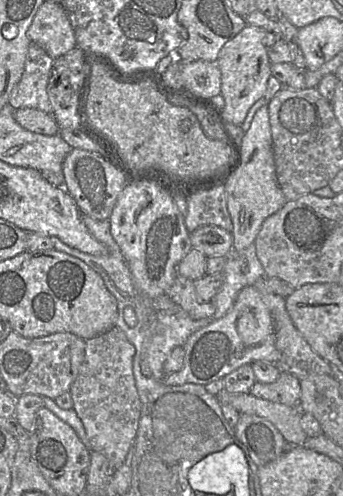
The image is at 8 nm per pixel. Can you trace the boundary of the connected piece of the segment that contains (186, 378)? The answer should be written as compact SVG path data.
M253 285L246 286L239 292L226 315L193 333L184 344L184 349L184 365L178 372L164 376L163 382L166 385L193 383L206 386L217 379L223 379L241 366L256 361L276 364L280 359L272 316Z

